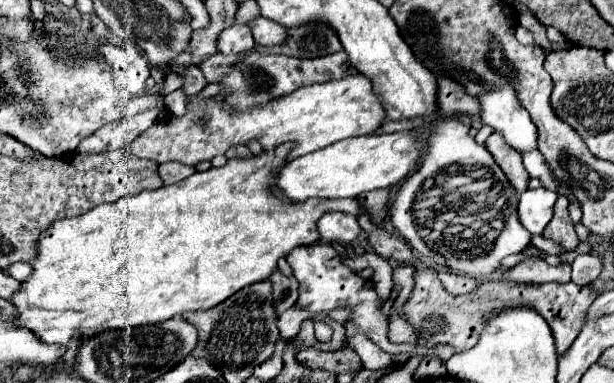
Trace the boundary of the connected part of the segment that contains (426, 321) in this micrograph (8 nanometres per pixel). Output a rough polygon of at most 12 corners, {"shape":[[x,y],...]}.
{"shape":[[415,272],[405,316],[423,340],[473,348],[497,310],[533,308],[565,354],[591,286],[483,280],[451,296]]}

